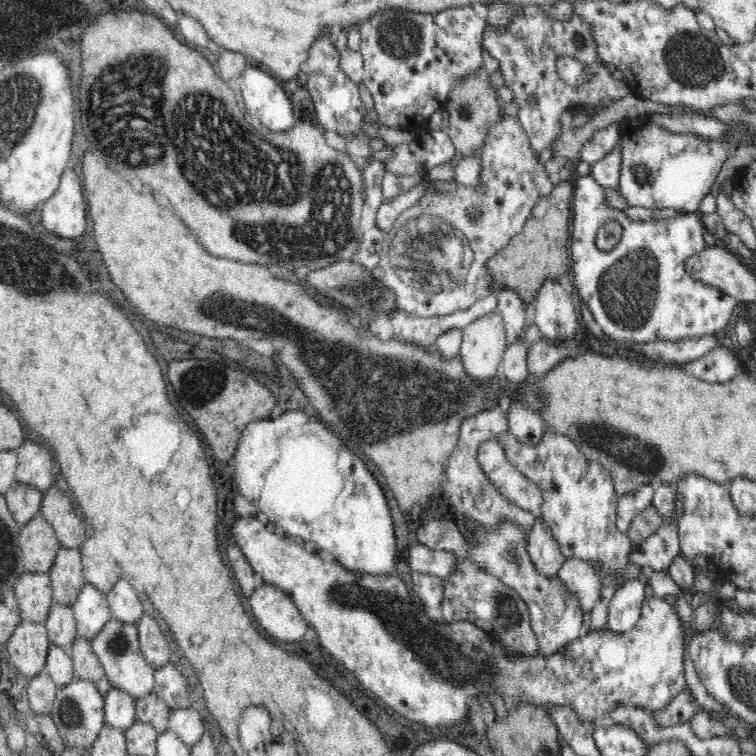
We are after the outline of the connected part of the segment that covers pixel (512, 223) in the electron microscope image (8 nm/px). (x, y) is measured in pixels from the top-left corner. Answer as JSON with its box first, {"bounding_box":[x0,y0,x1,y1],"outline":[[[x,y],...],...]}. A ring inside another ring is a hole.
{"bounding_box":[371,117,554,316],"outline":[[[514,117],[502,118],[491,126],[479,149],[479,159],[479,189],[462,186],[454,180],[432,181],[416,206],[400,212],[392,230],[384,235],[385,248],[380,254],[380,263],[371,273],[376,282],[384,286],[383,290],[396,295],[396,306],[400,311],[407,311],[411,315],[440,316],[480,306],[486,294],[495,286],[492,275],[486,271],[487,263],[523,231],[534,205],[554,188],[544,171],[544,164],[538,161],[538,156],[529,145],[526,131]],[[471,215],[478,215],[478,222],[470,218]]]}

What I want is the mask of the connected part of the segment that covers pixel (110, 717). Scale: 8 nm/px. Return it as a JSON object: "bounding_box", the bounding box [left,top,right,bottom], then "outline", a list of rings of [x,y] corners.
{"bounding_box":[103,687,136,732],"outline":[[[111,687],[103,700],[106,724],[125,732],[136,722],[135,700],[128,692]]]}

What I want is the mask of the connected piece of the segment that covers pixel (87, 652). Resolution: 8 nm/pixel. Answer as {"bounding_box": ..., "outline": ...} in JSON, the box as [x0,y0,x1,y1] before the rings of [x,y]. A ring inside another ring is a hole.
{"bounding_box":[69,637,105,684],"outline":[[[77,637],[69,651],[73,658],[74,673],[77,679],[90,681],[94,684],[104,680],[105,671],[90,640]]]}

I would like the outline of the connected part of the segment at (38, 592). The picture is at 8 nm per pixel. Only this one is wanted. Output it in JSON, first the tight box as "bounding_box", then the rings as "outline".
{"bounding_box":[13,570,54,622],"outline":[[[25,570],[15,582],[13,591],[22,620],[45,622],[54,603],[49,575],[49,573],[31,573]]]}

